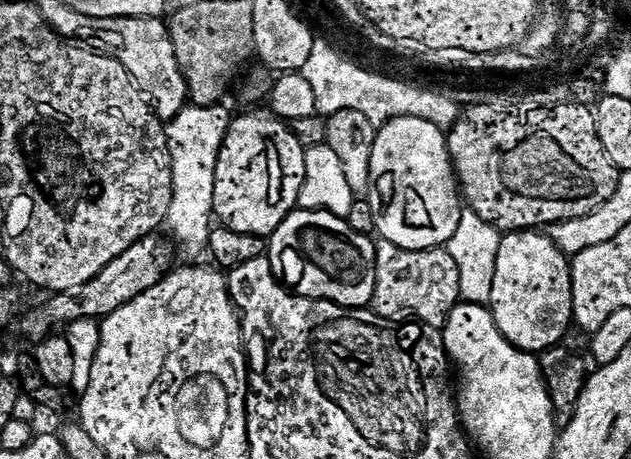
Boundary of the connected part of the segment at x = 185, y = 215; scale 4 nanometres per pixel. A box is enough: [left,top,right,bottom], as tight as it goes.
[166,105,232,260]

